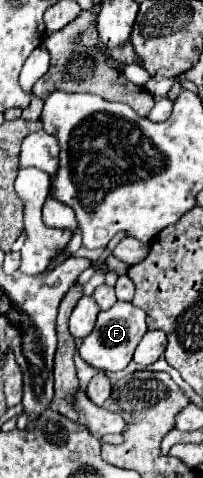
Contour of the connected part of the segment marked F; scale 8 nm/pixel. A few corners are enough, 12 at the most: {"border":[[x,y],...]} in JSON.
{"border":[[128,301],[100,311],[78,349],[100,371],[120,371],[146,331]]}

